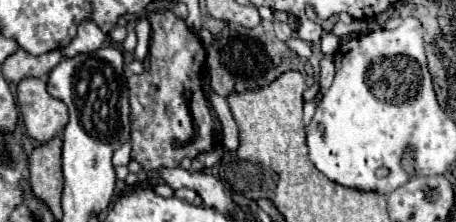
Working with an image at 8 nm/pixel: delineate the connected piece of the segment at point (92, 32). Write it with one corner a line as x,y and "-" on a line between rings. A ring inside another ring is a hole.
84,21
78,25
76,39
62,49
62,57
76,57
78,53
92,53
106,43
106,35
94,21

